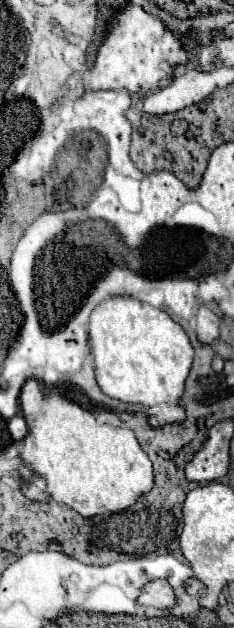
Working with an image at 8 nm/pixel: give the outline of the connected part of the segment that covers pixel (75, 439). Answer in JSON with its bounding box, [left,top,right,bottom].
[20,379,154,517]

